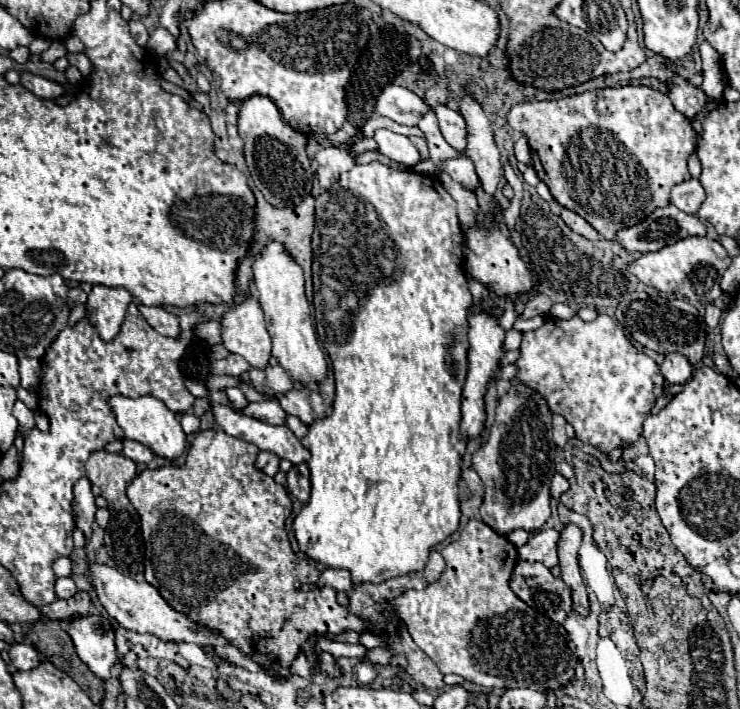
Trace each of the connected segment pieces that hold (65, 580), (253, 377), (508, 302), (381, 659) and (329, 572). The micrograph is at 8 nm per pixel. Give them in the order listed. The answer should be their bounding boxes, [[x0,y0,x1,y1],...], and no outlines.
[[55,577,77,599],[249,367,295,397],[501,297,519,331],[365,647,391,665],[315,569,353,591]]

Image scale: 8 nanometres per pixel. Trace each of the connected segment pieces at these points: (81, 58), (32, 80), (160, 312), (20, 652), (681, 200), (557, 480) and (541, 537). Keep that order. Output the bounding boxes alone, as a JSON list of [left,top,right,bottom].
[[67,53,93,77],[21,73,63,99],[139,305,181,337],[9,643,41,671],[671,179,705,215],[551,473,569,499],[519,529,559,569]]

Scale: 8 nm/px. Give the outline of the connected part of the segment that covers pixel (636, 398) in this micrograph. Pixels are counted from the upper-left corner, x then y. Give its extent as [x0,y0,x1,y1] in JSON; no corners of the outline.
[515,315,665,453]

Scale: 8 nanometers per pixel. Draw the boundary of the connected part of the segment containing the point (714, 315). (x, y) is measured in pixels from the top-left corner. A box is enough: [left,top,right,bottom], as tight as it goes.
[705,303,721,327]

